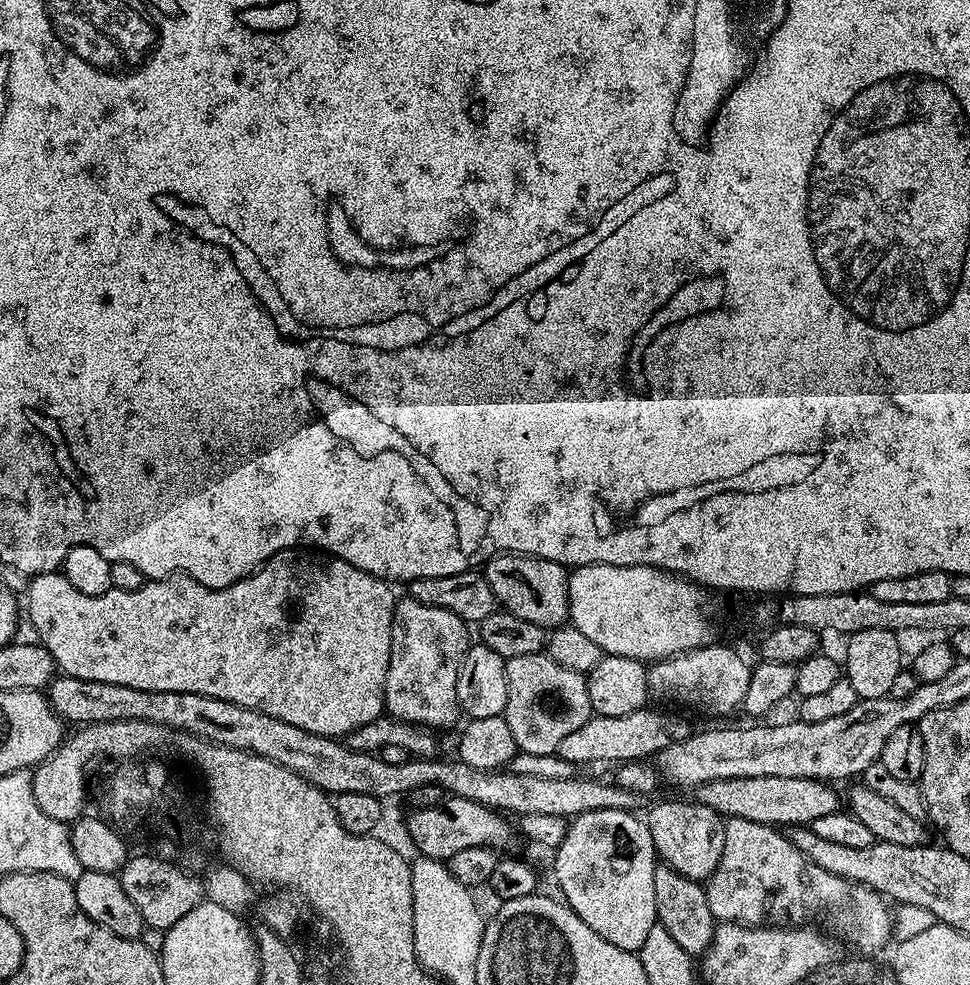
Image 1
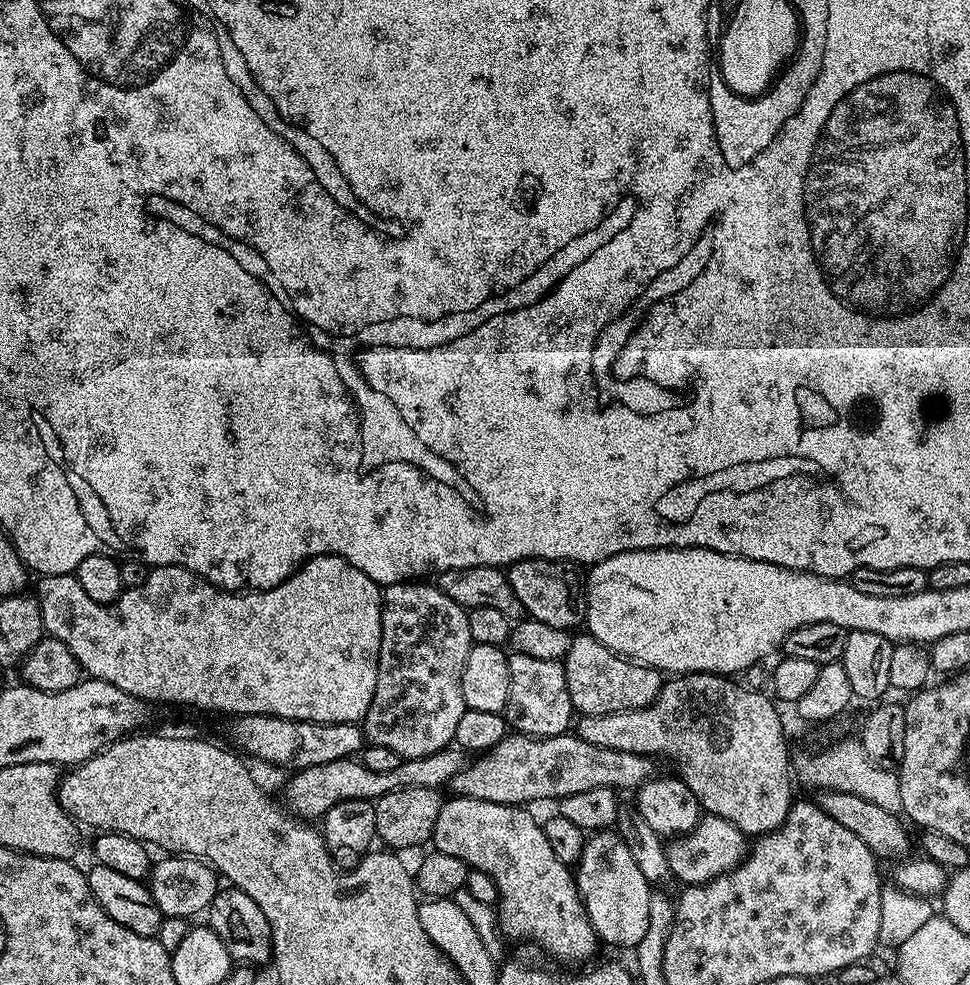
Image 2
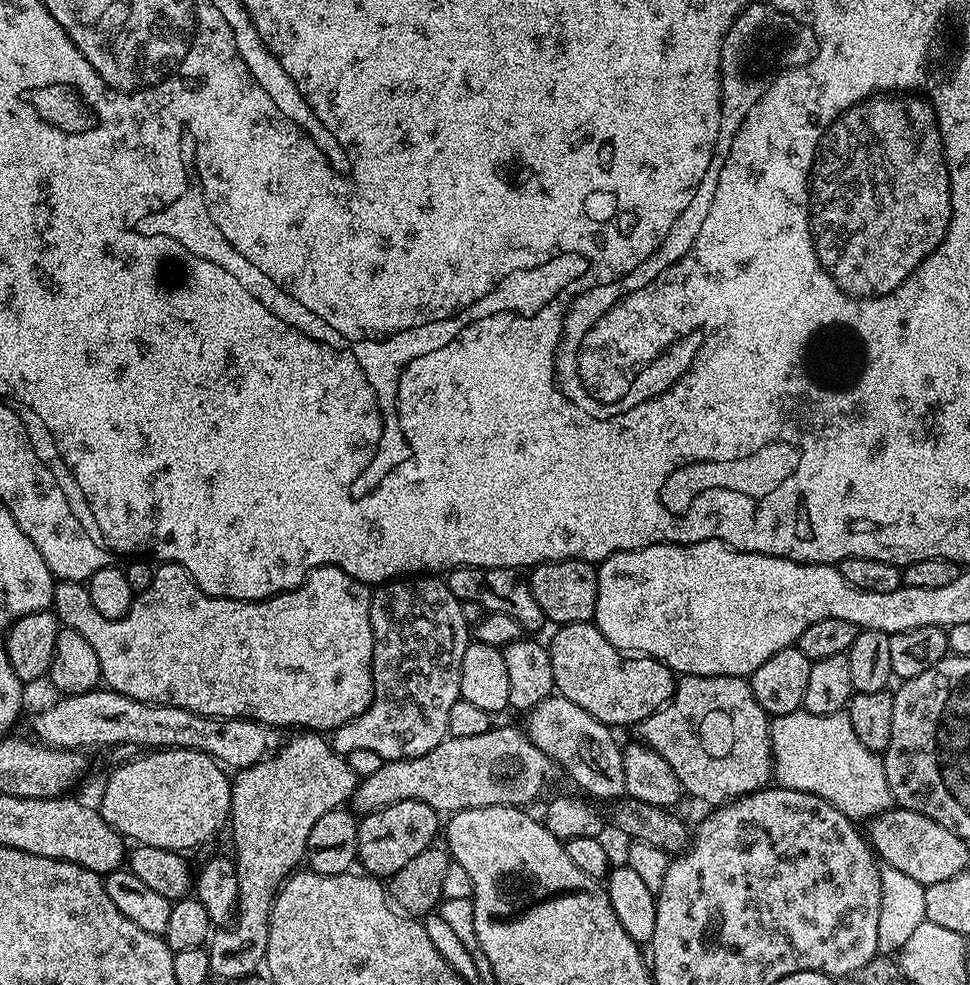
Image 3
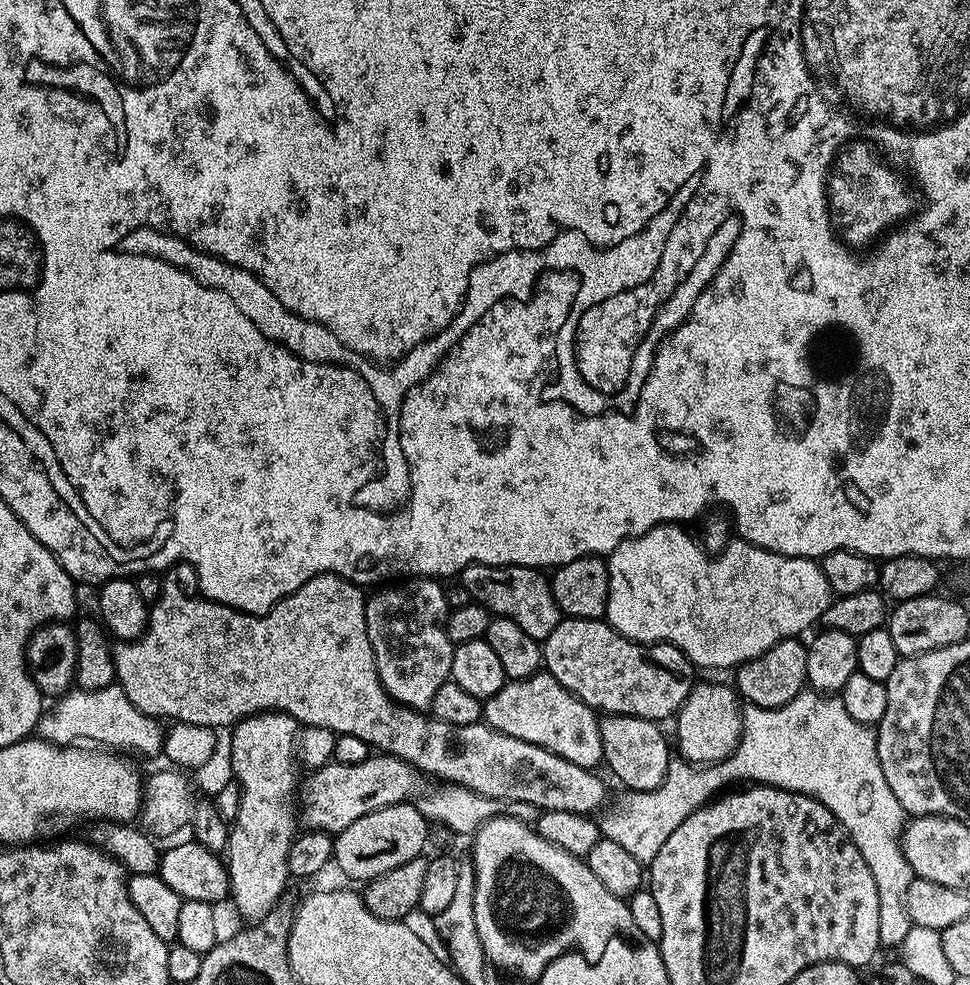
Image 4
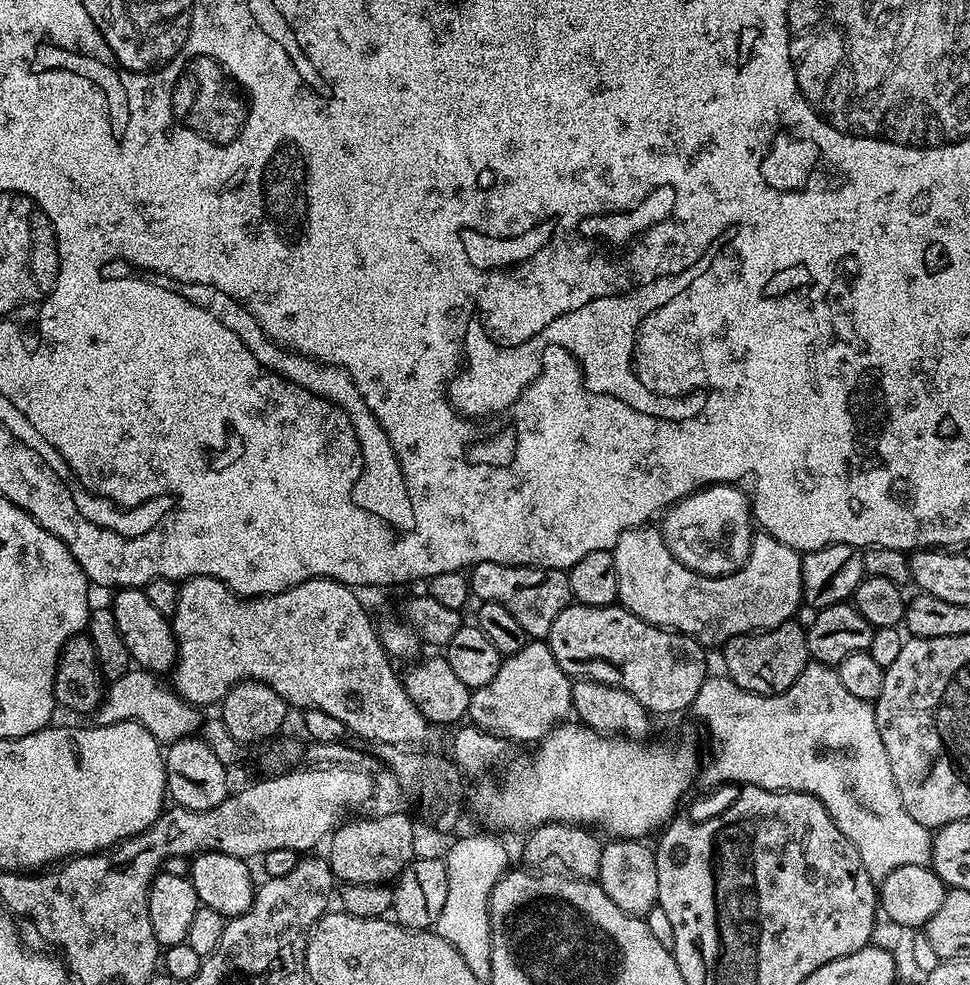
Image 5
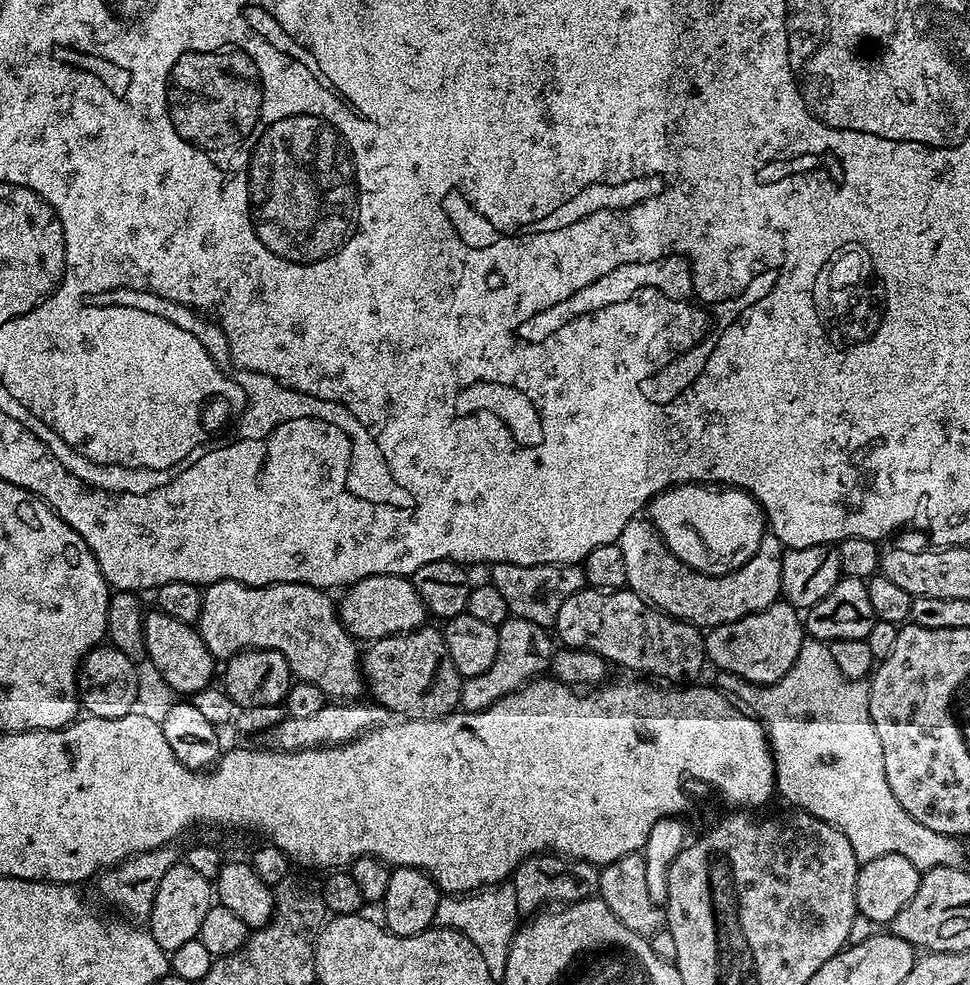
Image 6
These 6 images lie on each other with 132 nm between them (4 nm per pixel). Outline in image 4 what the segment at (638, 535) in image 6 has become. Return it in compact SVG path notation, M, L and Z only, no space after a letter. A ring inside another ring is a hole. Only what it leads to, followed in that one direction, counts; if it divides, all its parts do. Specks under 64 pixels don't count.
M660 524L650 531L623 540L618 547L607 557L608 577L610 578L610 594L608 595L608 611L606 619L618 634L622 634L628 640L635 640L638 644L673 644L697 669L700 668L729 668L735 670L748 660L758 658L766 654L766 650L774 647L779 640L790 640L799 637L813 623L819 621L820 616L826 610L826 606L832 603L834 593L830 582L826 582L826 574L820 569L815 559L807 556L783 556L777 552L771 552L765 548L756 548L739 538L729 539L720 552L709 555L699 543L692 541L692 536L678 524Z

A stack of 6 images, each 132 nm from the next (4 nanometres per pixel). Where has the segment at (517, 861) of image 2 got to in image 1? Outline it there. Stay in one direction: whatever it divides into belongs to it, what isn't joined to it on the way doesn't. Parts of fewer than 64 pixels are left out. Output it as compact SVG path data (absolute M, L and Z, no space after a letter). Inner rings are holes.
M448 796L438 804L426 804L412 811L416 812L408 816L408 836L420 856L451 854L470 846L501 850L511 842L512 832L514 836L513 825L511 828L501 813L461 796Z

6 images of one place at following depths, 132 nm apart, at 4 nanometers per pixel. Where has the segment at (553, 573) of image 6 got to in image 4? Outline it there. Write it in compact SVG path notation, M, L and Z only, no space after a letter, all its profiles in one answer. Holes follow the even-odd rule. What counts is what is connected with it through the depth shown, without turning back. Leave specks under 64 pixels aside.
M471 564L458 574L458 582L470 594L473 602L488 609L489 613L508 616L530 638L543 642L560 625L562 613L558 602L554 602L549 577L538 568L519 568L513 564Z

